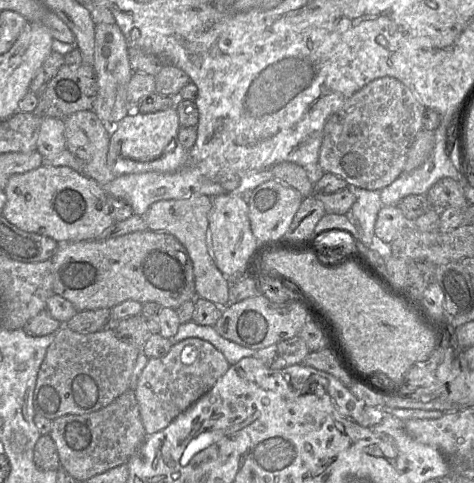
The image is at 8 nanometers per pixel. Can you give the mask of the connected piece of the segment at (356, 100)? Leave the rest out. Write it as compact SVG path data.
M392 77L375 79L355 92L325 123L318 165L324 173L332 173L353 185L367 190L382 190L404 171L408 151L416 134L423 129L425 108L410 89Z

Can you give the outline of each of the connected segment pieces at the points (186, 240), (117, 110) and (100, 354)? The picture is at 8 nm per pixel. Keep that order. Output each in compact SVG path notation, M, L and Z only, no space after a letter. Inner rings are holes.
M201 194L192 195L187 199L157 201L149 207L142 218L149 230L169 233L185 247L193 264L196 296L224 308L229 303L230 283L218 269L213 258L209 229L211 208L211 197Z
M116 23L95 24L93 67L97 77L98 93L92 109L101 121L113 127L133 110L127 101L126 91L134 72L129 62L128 42Z
M61 326L53 333L56 333L55 338L47 348L37 375L33 394L35 415L55 420L68 414L88 414L108 406L130 388L130 379L141 349L119 338L115 330L82 334Z

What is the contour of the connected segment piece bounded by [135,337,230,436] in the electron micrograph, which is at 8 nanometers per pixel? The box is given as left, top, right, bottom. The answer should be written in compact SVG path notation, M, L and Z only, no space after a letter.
M196 337L173 344L164 357L149 358L135 390L147 435L167 427L179 414L207 393L229 367L230 364L218 349Z

